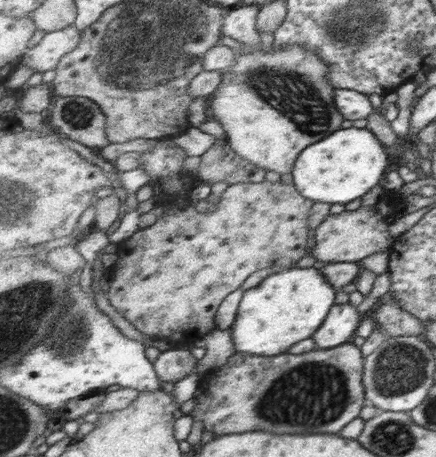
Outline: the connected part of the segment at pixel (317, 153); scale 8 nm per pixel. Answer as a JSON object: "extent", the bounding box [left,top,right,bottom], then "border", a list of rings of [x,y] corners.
{"extent":[292,128,392,204],"border":[[[345,128],[337,134],[317,142],[297,158],[292,170],[292,180],[297,190],[312,201],[329,204],[347,204],[365,196],[377,186],[390,170],[392,159],[389,150],[377,140],[371,130]]]}

